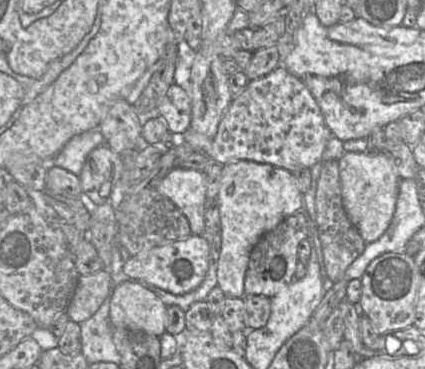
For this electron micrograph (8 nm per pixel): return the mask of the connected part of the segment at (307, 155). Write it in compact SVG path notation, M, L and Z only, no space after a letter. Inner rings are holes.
M284 66L268 75L249 81L246 88L230 103L207 150L195 150L185 141L162 155L157 167L138 183L132 183L124 197L144 189L155 189L174 168L178 157L189 151L202 151L220 165L248 160L281 167L293 173L299 167L311 168L322 158L332 133L321 110L305 84Z

